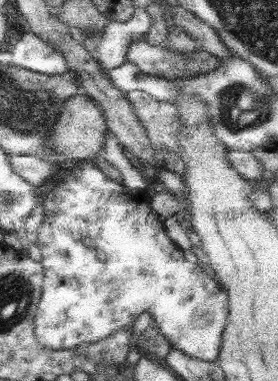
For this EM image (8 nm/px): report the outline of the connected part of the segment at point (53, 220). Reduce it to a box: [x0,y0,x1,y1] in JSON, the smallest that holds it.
[31,161,227,362]

